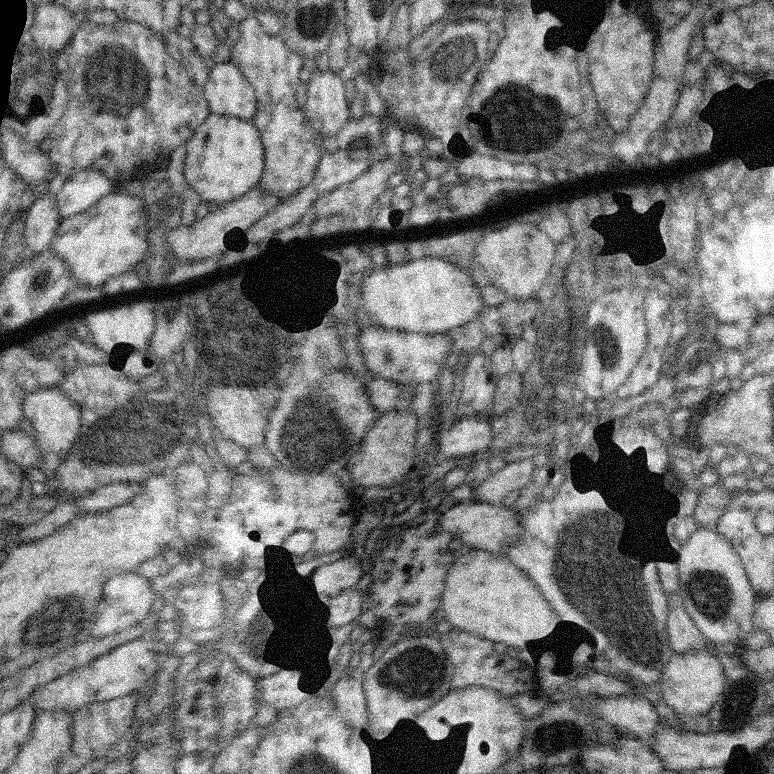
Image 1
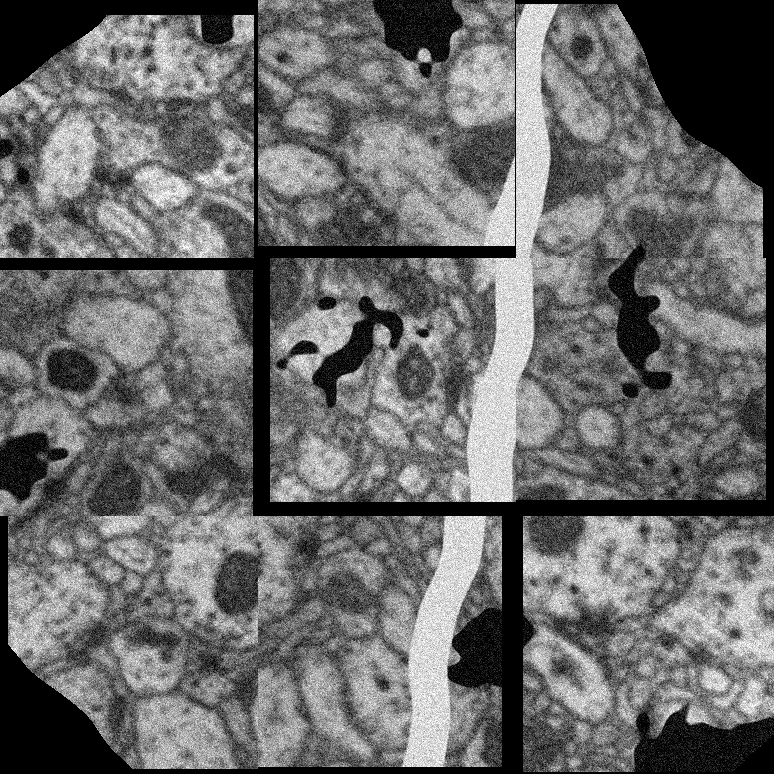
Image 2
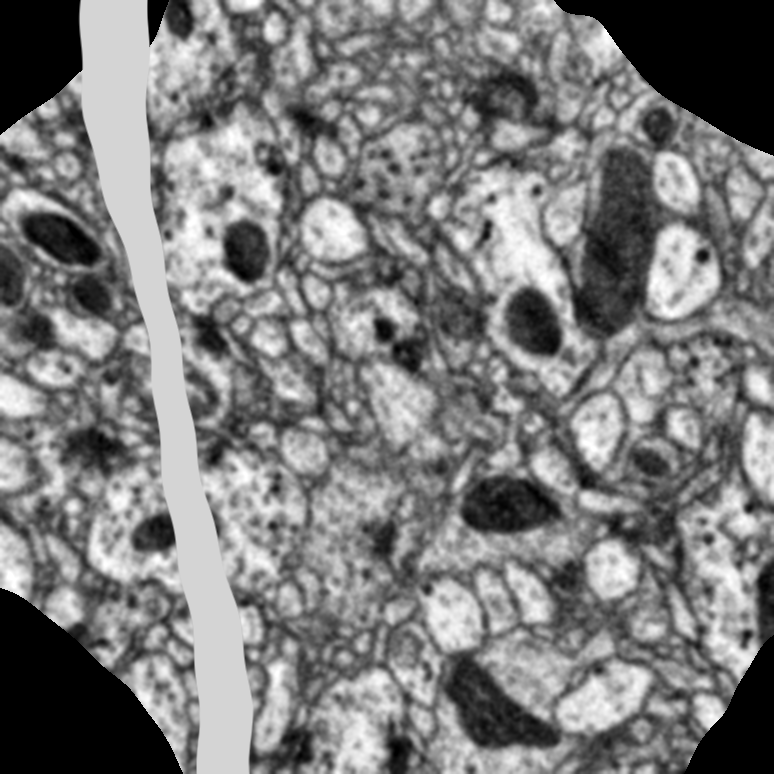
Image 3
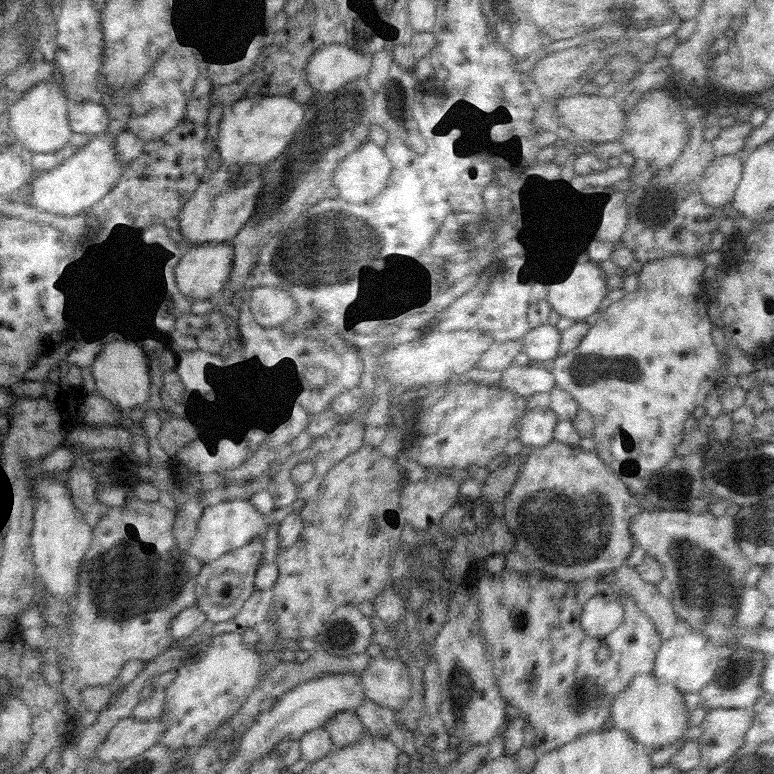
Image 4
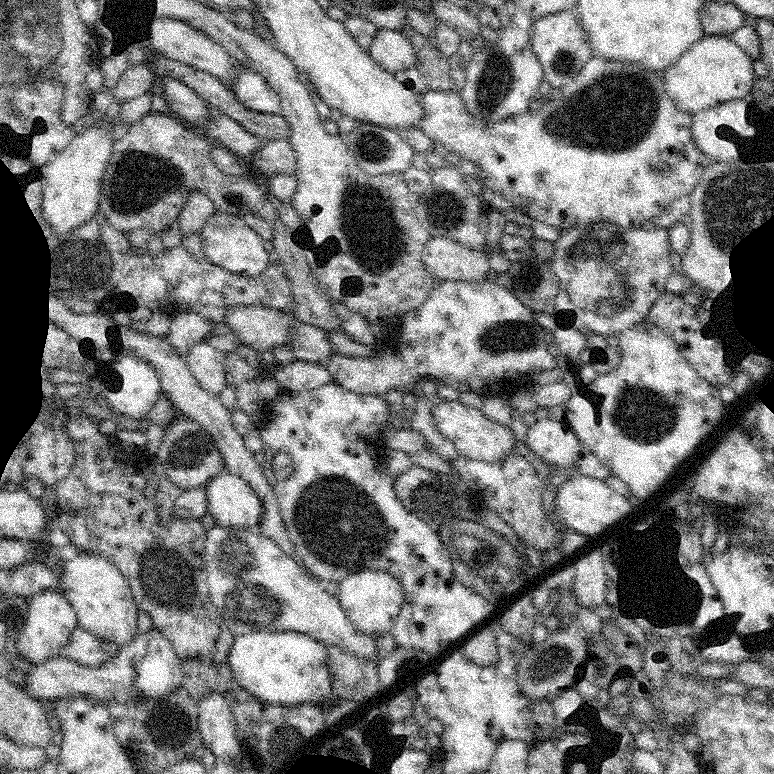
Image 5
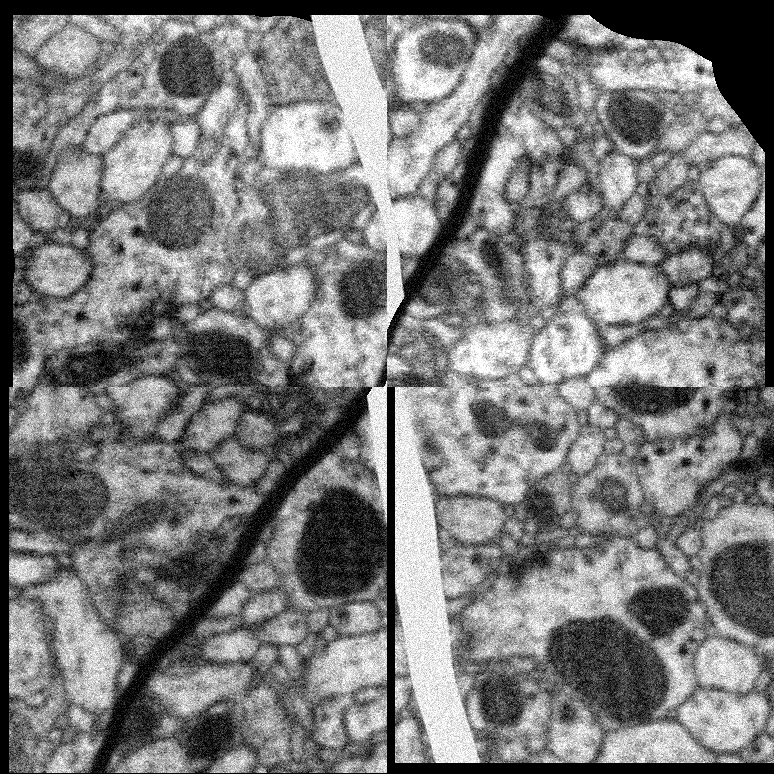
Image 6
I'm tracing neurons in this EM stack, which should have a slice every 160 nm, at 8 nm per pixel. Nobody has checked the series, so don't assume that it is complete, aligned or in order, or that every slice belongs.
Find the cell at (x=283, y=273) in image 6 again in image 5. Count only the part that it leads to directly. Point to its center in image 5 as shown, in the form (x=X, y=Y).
(x=230, y=503)

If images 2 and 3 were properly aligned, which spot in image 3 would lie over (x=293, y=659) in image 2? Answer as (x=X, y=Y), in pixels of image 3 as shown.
(x=88, y=447)

